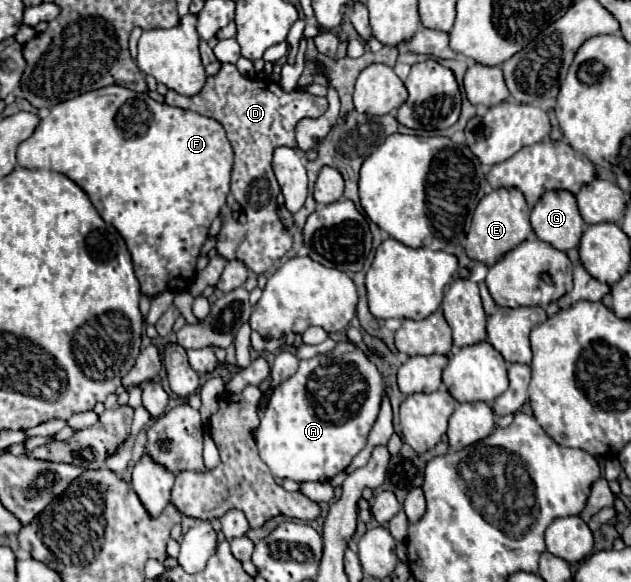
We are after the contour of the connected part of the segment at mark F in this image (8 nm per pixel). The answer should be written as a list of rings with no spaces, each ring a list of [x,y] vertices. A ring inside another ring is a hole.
[[[109,85],[109,87],[89,91],[89,93],[83,93],[79,97],[73,97],[69,101],[63,101],[63,103],[55,105],[51,109],[51,113],[45,119],[41,119],[41,123],[35,129],[35,133],[27,141],[23,141],[19,145],[19,149],[17,149],[17,163],[21,167],[27,167],[27,169],[59,171],[59,173],[67,175],[69,179],[73,179],[89,195],[91,203],[95,205],[95,209],[103,217],[103,221],[109,223],[109,225],[113,225],[121,233],[121,237],[125,239],[127,249],[129,249],[129,253],[133,257],[135,275],[137,275],[137,279],[141,283],[141,293],[147,293],[147,295],[155,297],[155,295],[163,293],[165,289],[185,291],[193,283],[193,279],[195,279],[195,263],[197,263],[197,257],[199,257],[199,249],[205,243],[207,231],[209,231],[213,219],[219,215],[219,209],[225,203],[225,197],[229,193],[229,177],[231,177],[231,167],[233,167],[233,149],[231,149],[231,145],[229,145],[229,141],[225,137],[223,125],[217,123],[215,119],[199,115],[195,111],[185,111],[185,109],[179,109],[179,107],[169,107],[165,103],[159,103],[159,101],[151,99],[147,93],[133,93],[133,91],[129,91],[129,89],[121,87],[121,85]],[[123,105],[125,105],[125,127],[119,129],[115,117],[117,117],[119,109]]]

